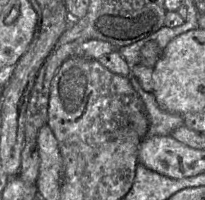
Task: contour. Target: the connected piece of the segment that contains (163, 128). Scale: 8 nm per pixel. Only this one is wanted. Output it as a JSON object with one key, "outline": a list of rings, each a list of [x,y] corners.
{"outline":[[[130,75],[129,77],[146,108],[149,120],[149,129],[146,137],[172,135],[174,130],[183,125],[184,116],[160,109],[152,92],[146,92],[133,76]]]}

